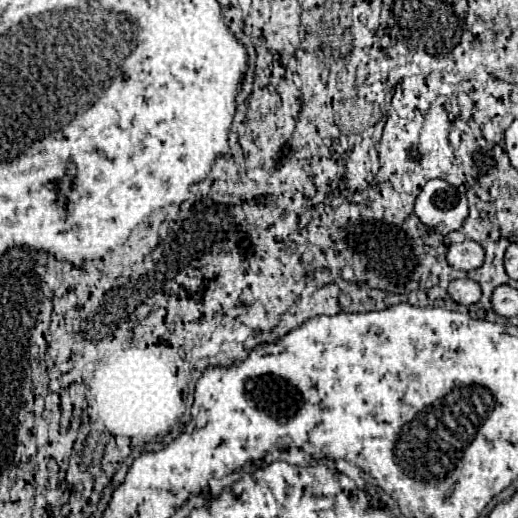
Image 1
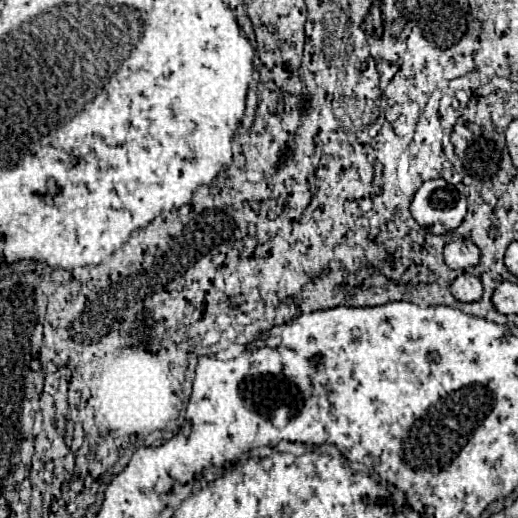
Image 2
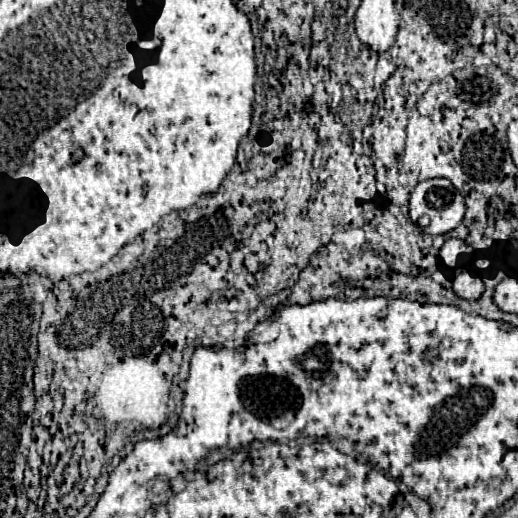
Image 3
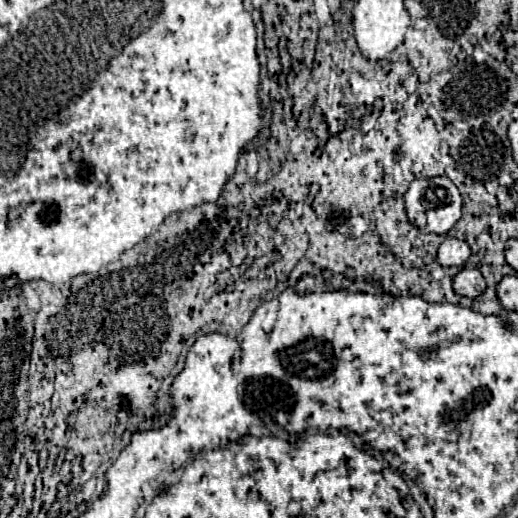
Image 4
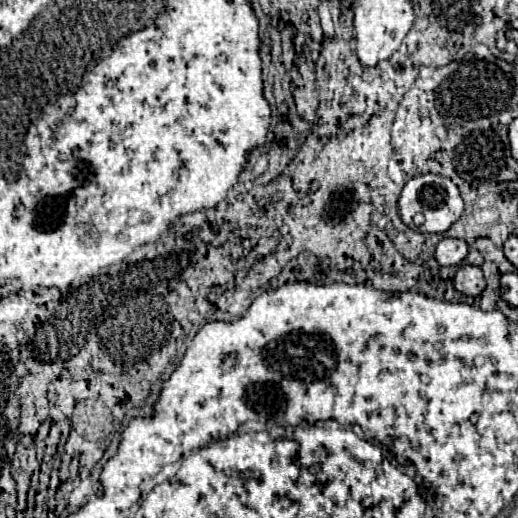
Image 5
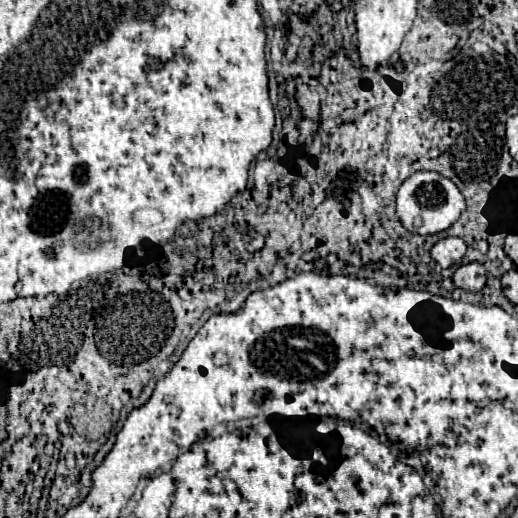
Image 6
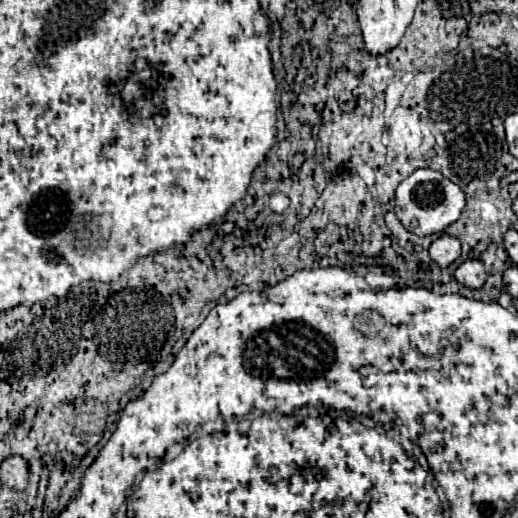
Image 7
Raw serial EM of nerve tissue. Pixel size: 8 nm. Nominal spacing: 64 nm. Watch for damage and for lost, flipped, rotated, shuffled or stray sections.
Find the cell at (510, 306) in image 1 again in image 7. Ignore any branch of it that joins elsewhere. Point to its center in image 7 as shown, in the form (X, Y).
(515, 282)

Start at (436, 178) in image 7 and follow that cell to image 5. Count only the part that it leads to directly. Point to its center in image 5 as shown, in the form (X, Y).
(438, 198)

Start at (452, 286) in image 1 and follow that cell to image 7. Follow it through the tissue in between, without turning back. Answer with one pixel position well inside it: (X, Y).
(472, 274)

